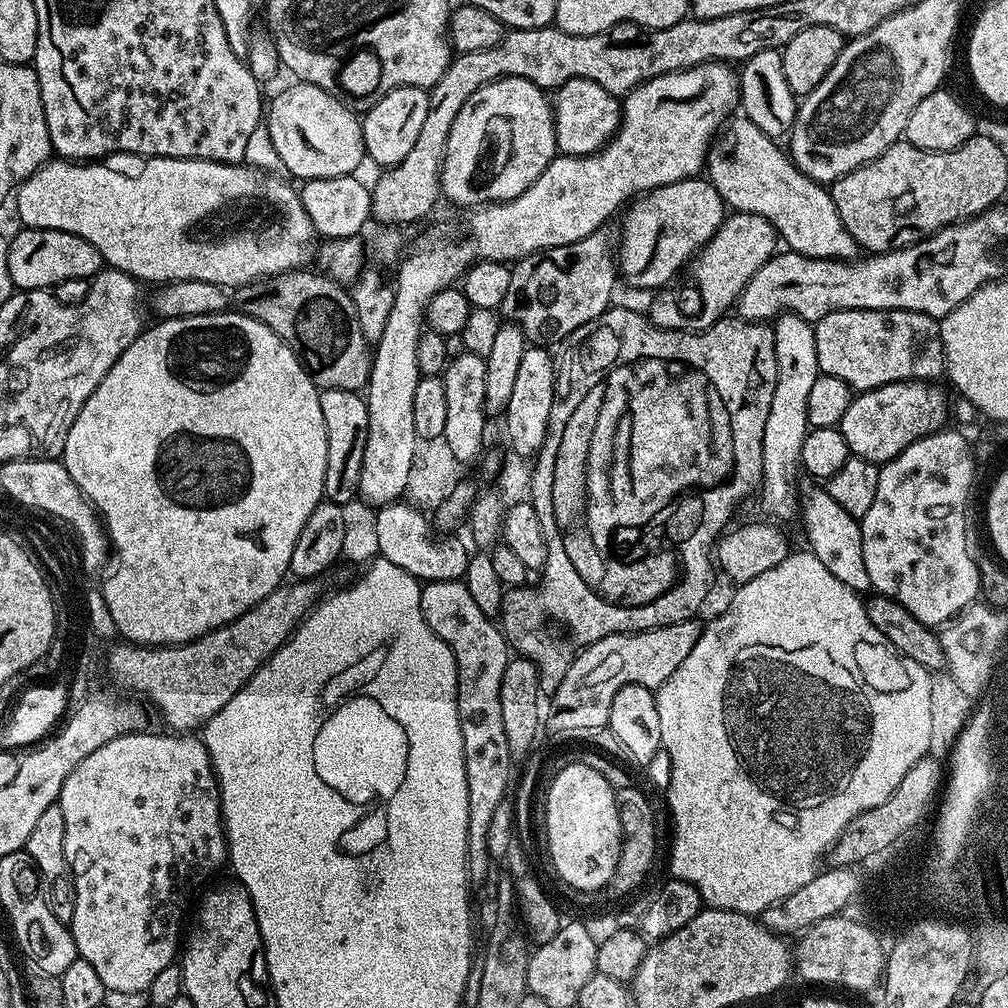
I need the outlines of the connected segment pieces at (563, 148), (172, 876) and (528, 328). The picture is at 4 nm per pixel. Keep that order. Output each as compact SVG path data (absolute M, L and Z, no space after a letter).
M568 80L554 92L556 151L566 156L591 156L599 152L619 128L622 104L593 80Z
M140 730L135 734L119 736L106 746L94 750L80 765L66 778L60 791L58 801L62 810L62 818L66 818L66 858L72 884L76 887L76 901L72 904L72 922L70 929L79 959L90 962L98 978L102 978L108 992L122 992L131 994L147 993L150 982L158 978L166 966L170 966L177 959L182 948L182 932L180 923L184 920L184 911L188 908L188 896L180 889L180 884L200 884L204 876L208 876L220 863L228 860L228 841L224 830L222 809L220 806L220 790L215 772L212 771L212 760L208 751L204 749L203 739L192 734L168 734L172 736L151 736L148 730Z
M603 231L590 234L573 244L566 246L554 246L539 252L531 252L526 257L515 261L510 278L510 290L506 294L502 305L502 313L508 320L513 320L525 341L532 346L552 346L555 340L567 341L573 332L580 329L583 324L589 324L592 320L607 311L612 300L612 286L618 281L617 271L606 248Z

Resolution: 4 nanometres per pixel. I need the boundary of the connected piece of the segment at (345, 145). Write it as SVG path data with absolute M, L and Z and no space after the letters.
M293 83L293 88L280 92L266 108L266 127L274 142L274 150L278 150L278 158L282 158L284 172L293 172L301 176L301 181L314 179L334 179L336 176L351 176L356 172L360 159L365 159L364 130L358 116L351 112L349 105L338 96L332 96L313 84Z

